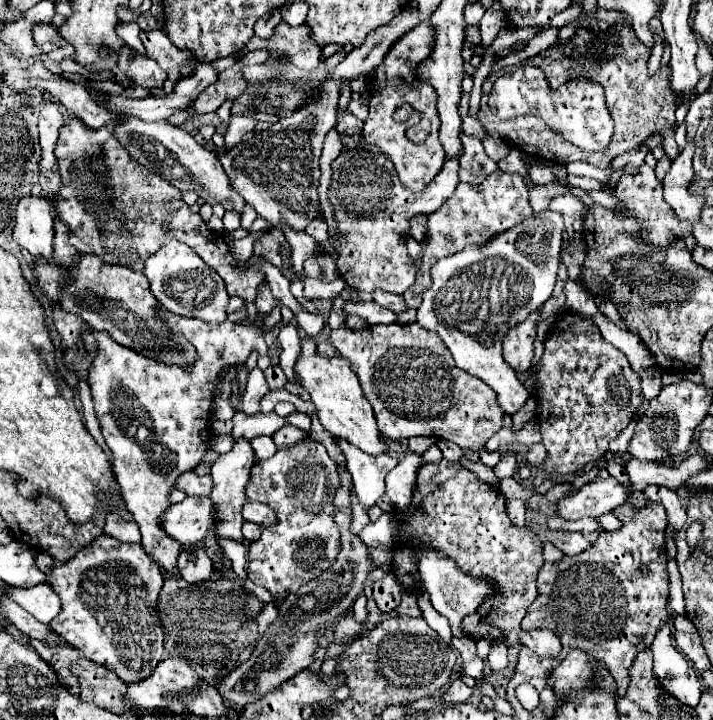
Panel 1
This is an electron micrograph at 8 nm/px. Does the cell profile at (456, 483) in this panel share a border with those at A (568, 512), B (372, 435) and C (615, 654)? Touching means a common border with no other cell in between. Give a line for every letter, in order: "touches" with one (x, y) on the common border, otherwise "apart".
A: apart
B: apart
C: touches (533, 600)

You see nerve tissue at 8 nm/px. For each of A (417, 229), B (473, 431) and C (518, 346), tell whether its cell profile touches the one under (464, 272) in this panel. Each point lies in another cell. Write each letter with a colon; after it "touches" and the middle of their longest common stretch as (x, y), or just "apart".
A: apart
B: touches (463, 368)
C: touches (504, 335)

